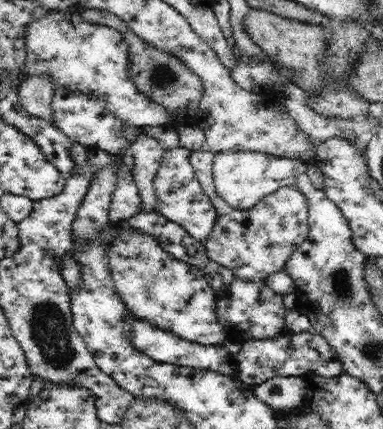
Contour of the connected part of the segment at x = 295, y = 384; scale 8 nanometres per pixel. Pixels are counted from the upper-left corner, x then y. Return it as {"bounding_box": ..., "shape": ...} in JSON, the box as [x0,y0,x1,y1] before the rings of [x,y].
{"bounding_box":[253,376,309,413],"shape":[[[274,376],[253,386],[254,395],[277,413],[289,412],[305,405],[309,380],[299,376]]]}

